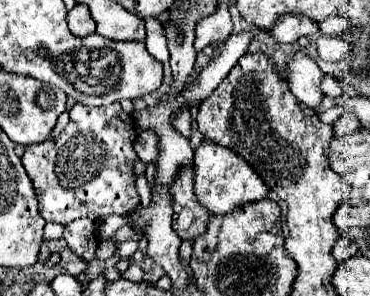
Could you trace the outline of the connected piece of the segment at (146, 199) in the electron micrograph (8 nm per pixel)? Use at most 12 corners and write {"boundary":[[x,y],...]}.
{"boundary":[[146,175],[136,177],[136,191],[140,195],[140,207],[150,203],[150,185]]}

